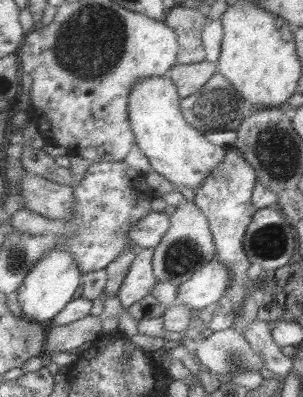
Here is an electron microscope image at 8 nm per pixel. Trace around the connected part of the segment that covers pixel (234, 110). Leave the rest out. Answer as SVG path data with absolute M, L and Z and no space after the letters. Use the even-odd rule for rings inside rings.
M214 73L206 84L201 86L200 91L180 100L179 109L187 124L202 133L209 133L213 131L221 132L221 130L234 131L242 119L251 113L253 108L243 101L243 98L223 76Z

